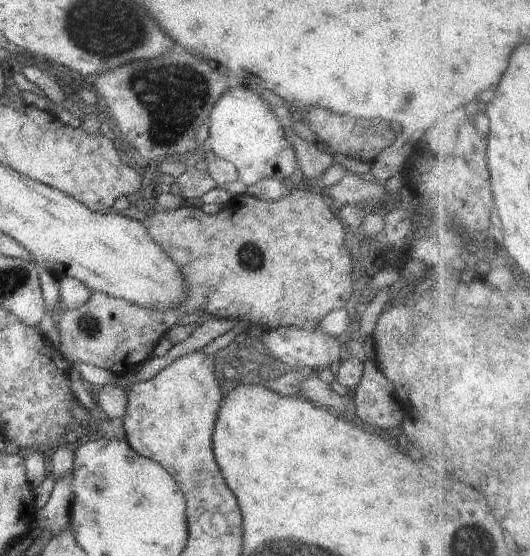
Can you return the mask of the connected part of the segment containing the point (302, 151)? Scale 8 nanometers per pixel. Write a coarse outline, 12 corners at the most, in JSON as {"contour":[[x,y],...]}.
{"contour":[[283,124],[297,156],[297,166],[319,181],[334,163],[333,157],[300,138],[297,124]]}

